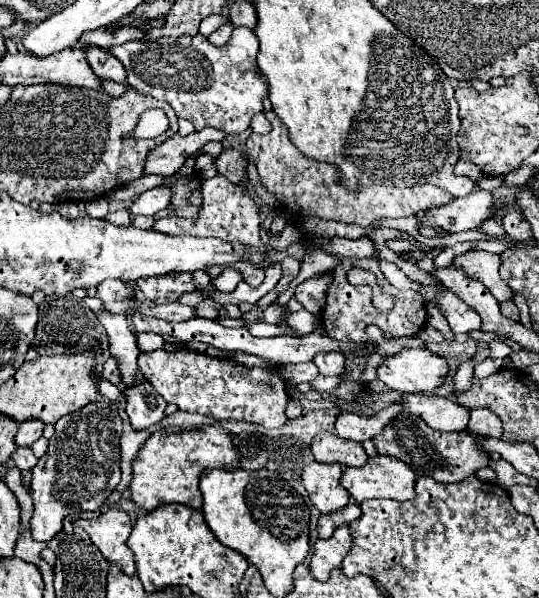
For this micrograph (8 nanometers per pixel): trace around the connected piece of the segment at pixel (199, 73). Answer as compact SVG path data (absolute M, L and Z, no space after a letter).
M236 27L232 31L230 41L224 47L214 47L206 37L200 33L194 37L160 37L156 41L130 41L118 47L108 49L128 73L128 85L142 95L156 97L168 101L176 115L188 119L196 131L204 127L222 129L224 133L242 133L250 127L250 119L262 111L262 101L268 97L268 83L260 77L260 69L256 63L258 53L258 39L254 37L252 29Z

